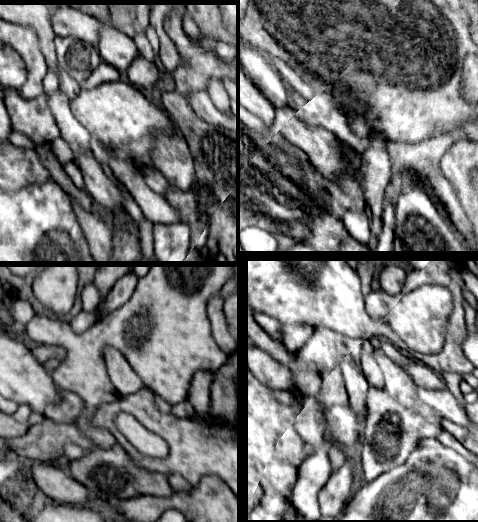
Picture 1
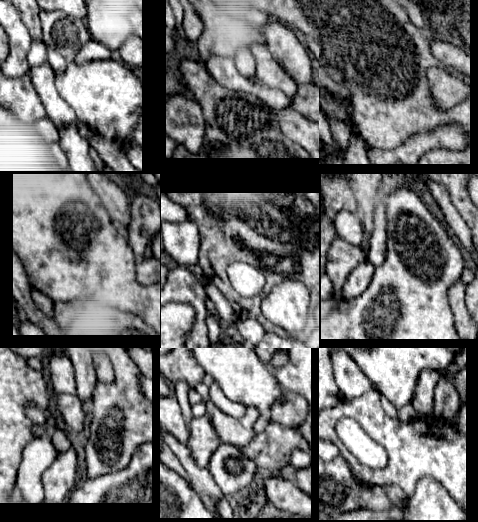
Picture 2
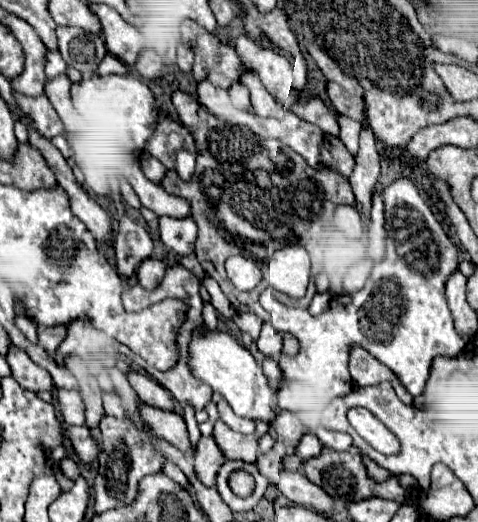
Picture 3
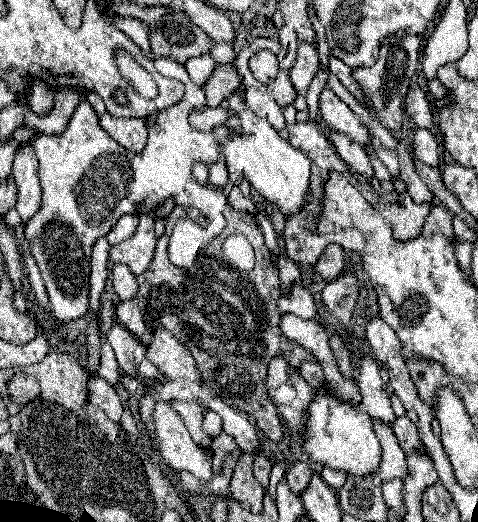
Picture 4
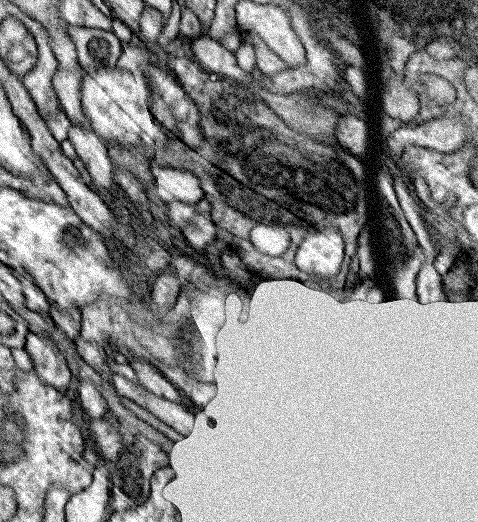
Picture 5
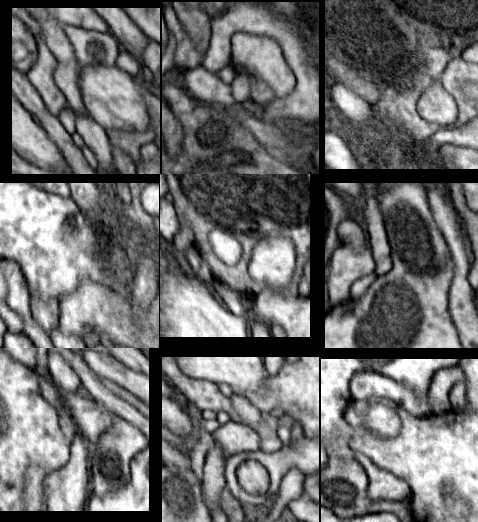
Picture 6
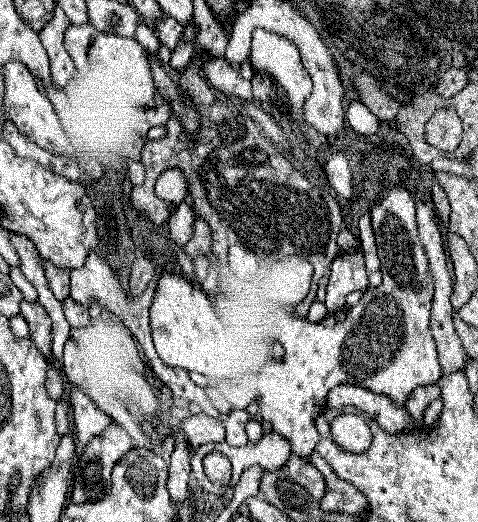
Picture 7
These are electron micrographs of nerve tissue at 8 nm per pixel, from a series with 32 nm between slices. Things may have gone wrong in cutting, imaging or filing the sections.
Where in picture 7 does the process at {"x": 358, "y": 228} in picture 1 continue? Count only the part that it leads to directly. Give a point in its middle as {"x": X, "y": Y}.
{"x": 346, "y": 242}

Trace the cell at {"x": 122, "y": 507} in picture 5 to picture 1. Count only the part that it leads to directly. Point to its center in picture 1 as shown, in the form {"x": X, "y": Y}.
{"x": 400, "y": 421}

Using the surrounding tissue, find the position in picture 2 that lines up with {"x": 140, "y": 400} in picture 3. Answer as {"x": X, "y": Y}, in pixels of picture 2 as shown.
{"x": 133, "y": 367}

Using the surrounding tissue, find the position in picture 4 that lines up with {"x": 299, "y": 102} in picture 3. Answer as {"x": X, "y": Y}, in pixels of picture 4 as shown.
{"x": 162, "y": 385}

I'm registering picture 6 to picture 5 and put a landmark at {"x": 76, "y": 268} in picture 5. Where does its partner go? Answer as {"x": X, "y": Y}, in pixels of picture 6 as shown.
{"x": 66, "y": 259}

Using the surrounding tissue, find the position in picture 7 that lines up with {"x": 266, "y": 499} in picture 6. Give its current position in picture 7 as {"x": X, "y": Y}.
{"x": 226, "y": 492}

